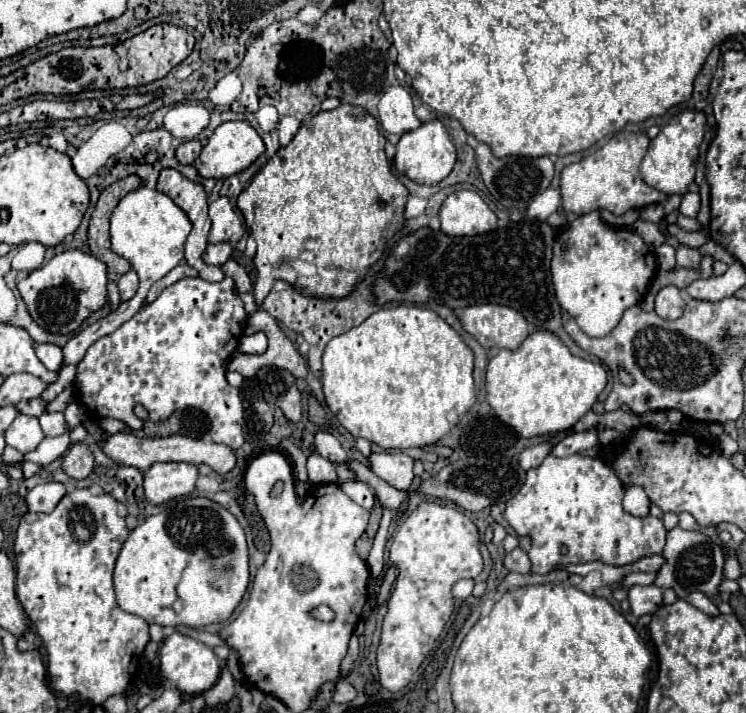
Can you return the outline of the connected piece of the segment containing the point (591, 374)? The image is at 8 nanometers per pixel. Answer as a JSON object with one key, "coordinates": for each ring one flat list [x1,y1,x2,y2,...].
{"coordinates":[[534,331,526,337,526,341,518,349,500,349,488,363,486,373,486,401,506,425,514,427,522,437,536,437,546,433,558,433,574,427,574,423,584,417,592,405,596,403,598,395,606,387,606,371,600,363,586,361,576,357,568,351,568,347,548,331]]}

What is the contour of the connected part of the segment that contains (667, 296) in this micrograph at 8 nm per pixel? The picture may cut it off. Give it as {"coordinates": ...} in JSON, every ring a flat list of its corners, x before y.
{"coordinates":[[670,285,670,287,664,287,656,295,656,309,654,311,664,319,680,319,684,305,686,305,686,301,682,299,680,289]]}

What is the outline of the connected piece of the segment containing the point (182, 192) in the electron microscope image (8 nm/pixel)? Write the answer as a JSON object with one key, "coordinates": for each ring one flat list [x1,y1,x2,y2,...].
{"coordinates":[[164,169,158,177,158,191,166,193,190,219,192,223,192,233,188,235,186,239,186,251,184,251,184,257,186,257,186,263,190,267,194,267,198,271,198,275,206,281,222,281,224,279,224,273,220,267,214,267,214,265,208,265,202,261,202,253,206,251,208,247,208,231,210,231,210,217,208,217,208,195,204,191,204,187,200,183,194,183,190,179,186,179,182,173,178,173,176,169]]}

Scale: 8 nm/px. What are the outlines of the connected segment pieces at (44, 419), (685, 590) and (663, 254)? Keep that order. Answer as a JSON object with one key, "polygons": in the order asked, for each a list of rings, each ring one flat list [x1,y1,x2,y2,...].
{"polygons":[[[44,413,40,417,40,427,46,437,56,437,64,433,64,415,62,413]],[[674,527,672,531,668,531,668,539,666,539,666,547,662,551,662,557,666,559,666,563,660,567,658,577,654,581,656,587,660,589,674,589,676,595,680,599,684,599,686,595,700,591,706,597,710,597,714,603,720,601,720,583,724,581,724,555,722,555,722,547,718,543,714,543,710,537,706,537,700,531,684,531,680,527]],[[664,243,660,245,656,251,656,259,658,259,658,265,662,271,672,271,674,269,674,247]]]}

